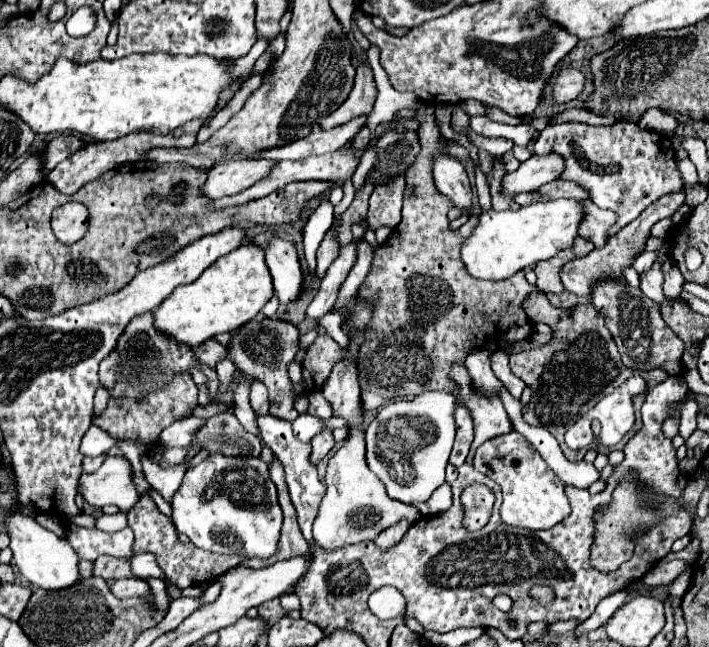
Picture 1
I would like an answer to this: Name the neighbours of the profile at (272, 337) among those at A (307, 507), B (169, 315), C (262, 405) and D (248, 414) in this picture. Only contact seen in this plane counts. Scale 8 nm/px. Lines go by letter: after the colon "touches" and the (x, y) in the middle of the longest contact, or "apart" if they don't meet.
A: touches (279, 417)
B: touches (246, 323)
C: touches (267, 390)
D: touches (249, 375)

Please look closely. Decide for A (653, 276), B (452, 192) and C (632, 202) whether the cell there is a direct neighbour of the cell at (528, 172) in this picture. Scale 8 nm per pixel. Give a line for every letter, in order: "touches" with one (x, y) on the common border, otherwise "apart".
A: apart
B: apart
C: touches (555, 154)

